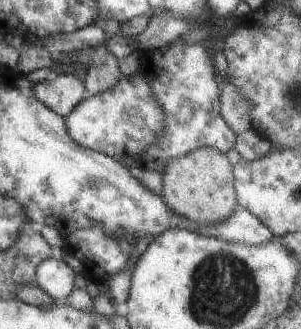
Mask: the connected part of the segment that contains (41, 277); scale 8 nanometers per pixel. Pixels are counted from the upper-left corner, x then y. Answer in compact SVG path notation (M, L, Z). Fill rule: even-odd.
M58 256L43 260L35 270L35 284L58 302L67 302L74 290L76 273Z

